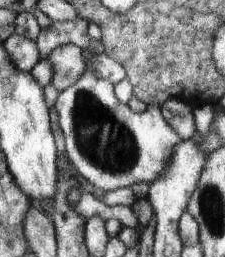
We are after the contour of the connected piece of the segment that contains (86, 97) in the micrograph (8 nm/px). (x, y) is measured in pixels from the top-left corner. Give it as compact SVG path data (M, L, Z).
M81 50L86 64L85 74L79 82L62 90L54 104L54 111L58 115L58 124L65 140L66 158L91 186L104 190L105 193L131 187L135 183L145 183L150 186L167 168L175 146L185 140L187 135L180 135L170 127L158 105L151 104L143 113L134 113L129 106L118 102L114 97L113 84L108 80L100 79L98 73L94 73L90 67L90 58L97 55L96 51Z

